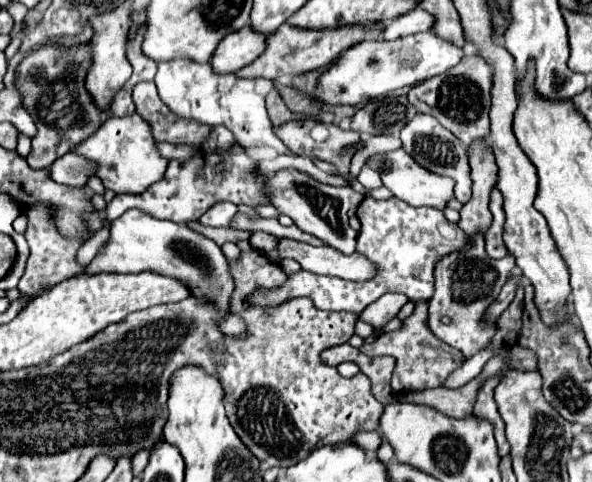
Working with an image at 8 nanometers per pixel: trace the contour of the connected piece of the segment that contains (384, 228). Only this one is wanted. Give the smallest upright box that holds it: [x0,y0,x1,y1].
[250,197,470,313]

